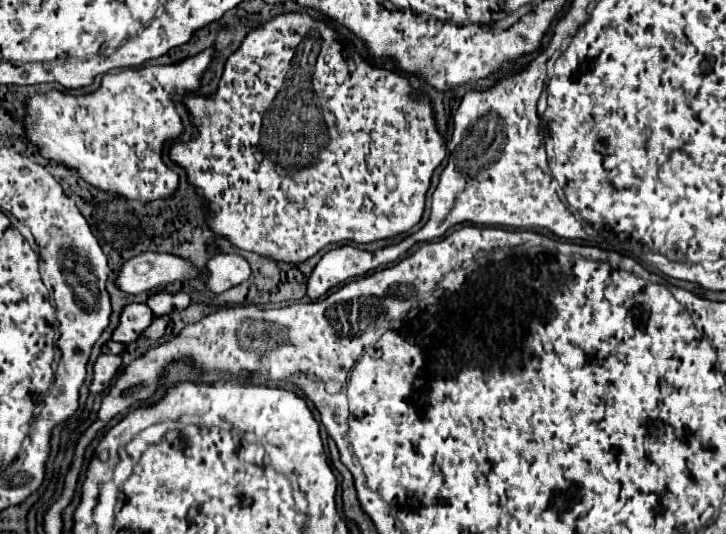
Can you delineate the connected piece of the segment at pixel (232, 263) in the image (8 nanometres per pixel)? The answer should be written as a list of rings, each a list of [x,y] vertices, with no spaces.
[[[218,254],[218,256],[210,258],[206,272],[210,272],[210,274],[206,274],[208,290],[212,290],[216,294],[246,282],[252,274],[250,264],[238,254]]]

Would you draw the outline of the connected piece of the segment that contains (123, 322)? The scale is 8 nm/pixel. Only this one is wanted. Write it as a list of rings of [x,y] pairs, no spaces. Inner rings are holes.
[[[128,304],[122,310],[120,324],[112,334],[112,340],[122,344],[130,344],[138,340],[144,334],[144,330],[150,326],[150,320],[154,320],[154,314],[146,304]]]

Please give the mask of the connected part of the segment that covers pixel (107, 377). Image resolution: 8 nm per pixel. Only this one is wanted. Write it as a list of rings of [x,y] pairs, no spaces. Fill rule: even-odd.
[[[102,354],[94,364],[94,380],[90,384],[90,392],[92,394],[102,394],[110,386],[112,378],[120,370],[120,366],[122,366],[122,356]]]

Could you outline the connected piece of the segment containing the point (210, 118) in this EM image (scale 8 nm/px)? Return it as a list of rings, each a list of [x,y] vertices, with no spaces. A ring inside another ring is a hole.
[[[280,14],[280,16],[272,18],[270,22],[260,24],[258,28],[250,30],[248,36],[244,38],[244,42],[240,44],[240,48],[226,60],[218,92],[214,96],[188,94],[184,98],[188,112],[198,128],[198,138],[190,140],[190,142],[174,142],[170,148],[170,158],[186,170],[190,184],[194,184],[198,188],[198,192],[210,204],[212,218],[208,218],[208,224],[210,224],[212,232],[228,238],[234,246],[238,246],[242,250],[250,250],[250,252],[268,256],[276,262],[300,264],[300,262],[308,260],[310,256],[314,256],[318,250],[322,250],[326,244],[332,244],[332,242],[348,242],[350,240],[350,242],[366,244],[366,242],[374,242],[374,240],[382,240],[382,238],[392,238],[396,234],[410,230],[414,224],[420,222],[422,214],[424,214],[424,196],[428,192],[432,172],[440,166],[440,162],[446,156],[444,138],[436,130],[428,98],[422,98],[416,102],[410,96],[412,88],[404,76],[396,74],[396,72],[382,70],[382,68],[374,68],[360,54],[352,52],[350,48],[344,48],[338,42],[336,34],[332,34],[332,44],[326,44],[326,40],[330,40],[330,28],[324,22],[314,20],[308,14]],[[322,116],[328,126],[330,140],[324,132]]]

